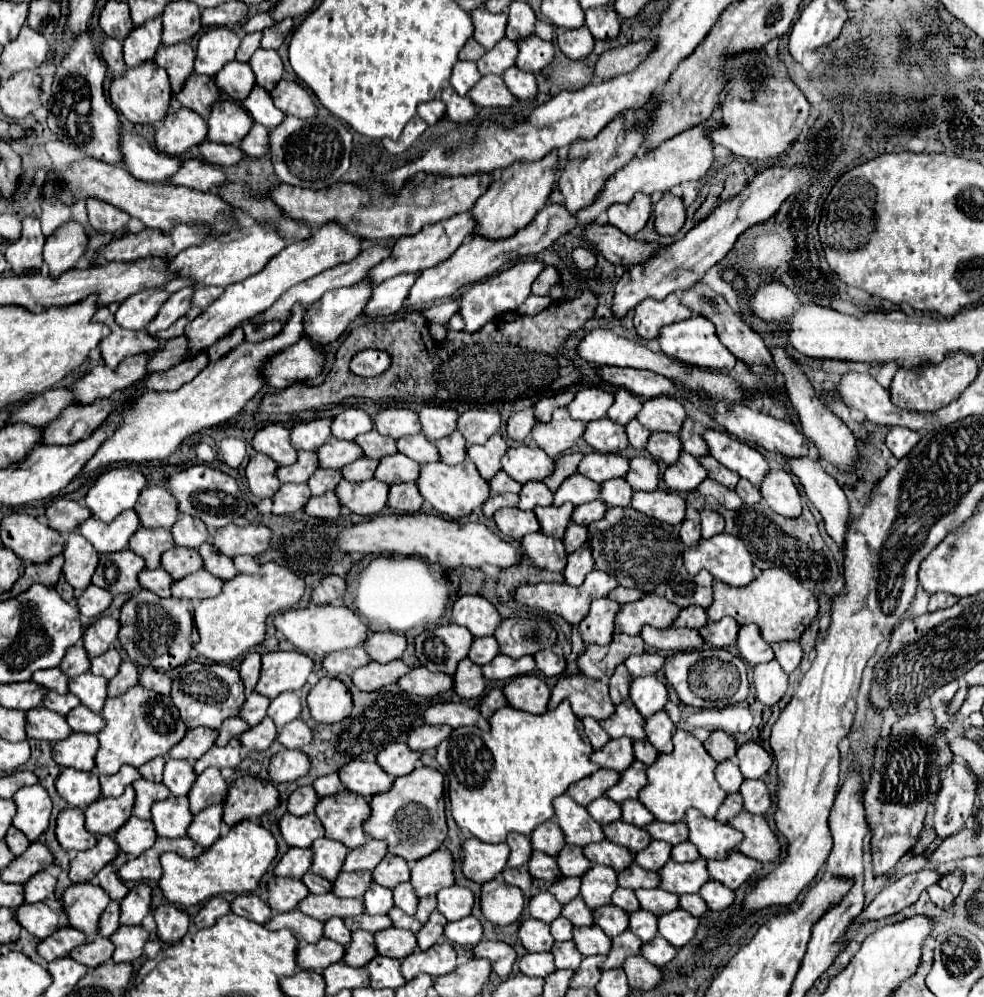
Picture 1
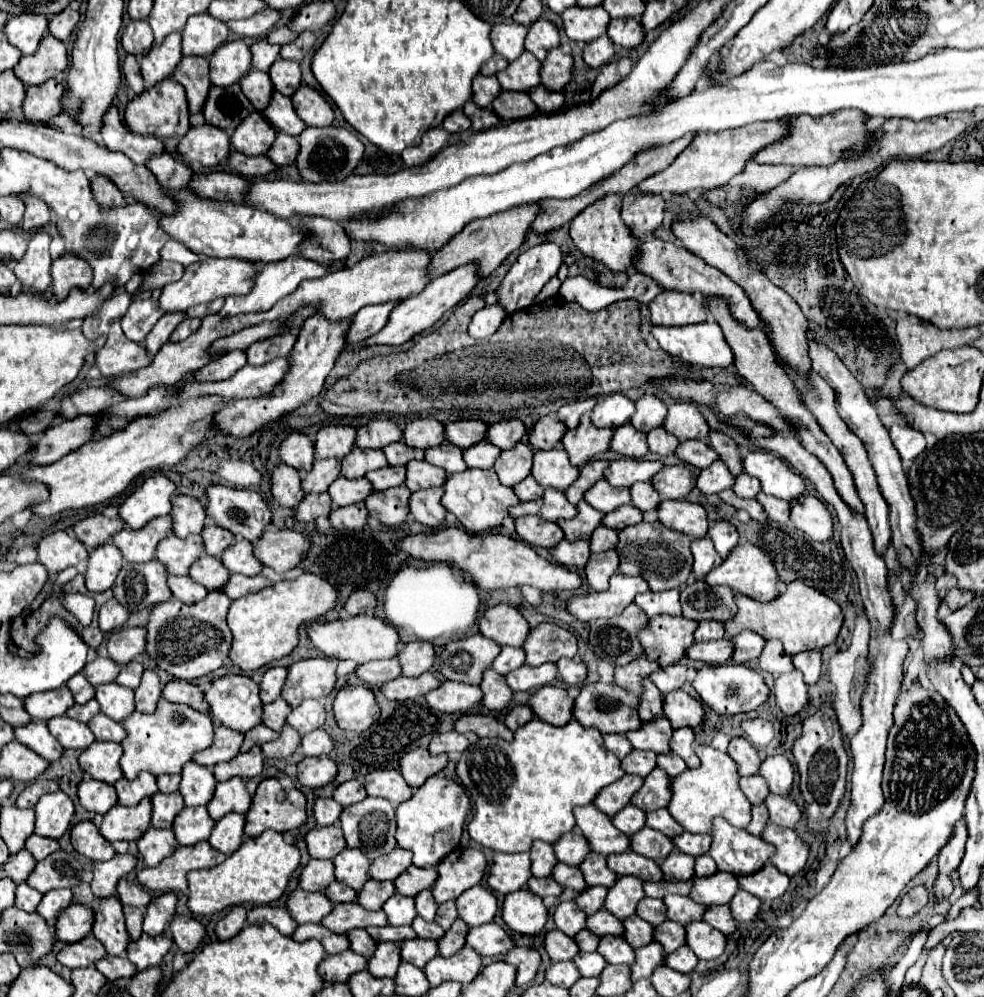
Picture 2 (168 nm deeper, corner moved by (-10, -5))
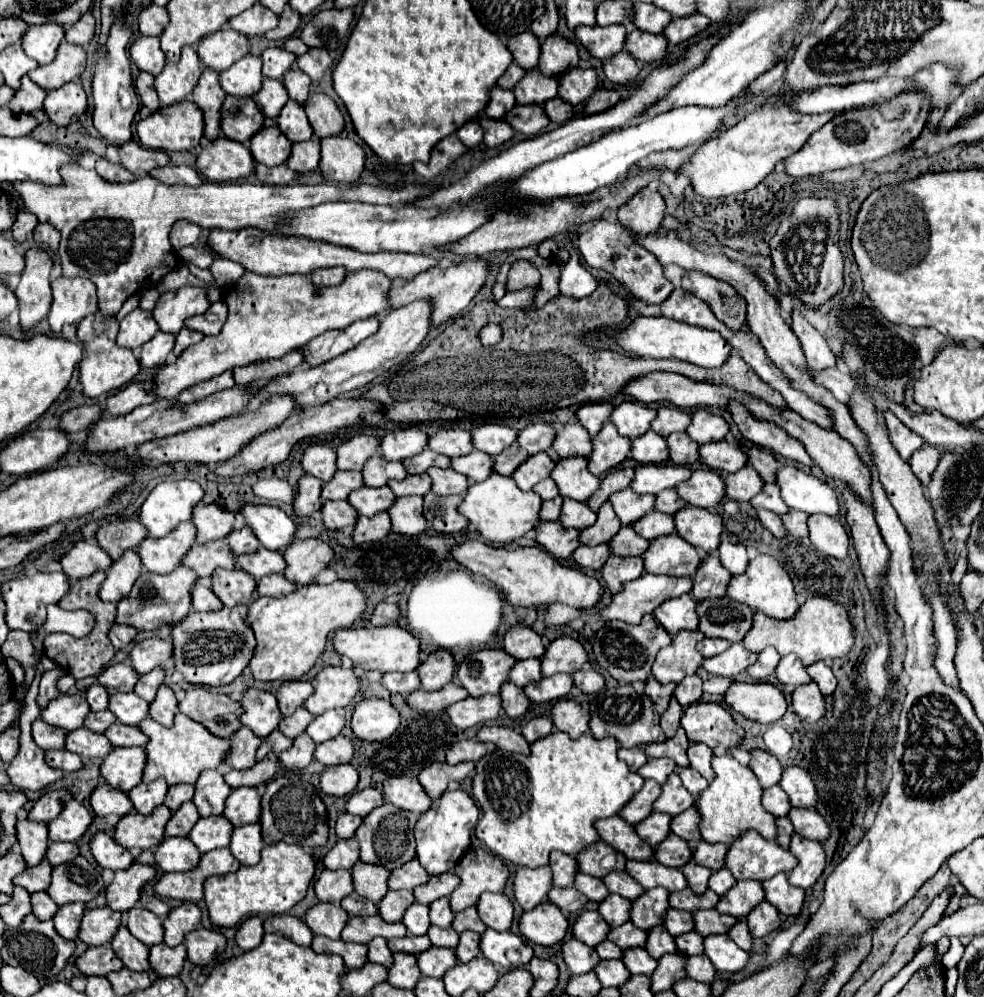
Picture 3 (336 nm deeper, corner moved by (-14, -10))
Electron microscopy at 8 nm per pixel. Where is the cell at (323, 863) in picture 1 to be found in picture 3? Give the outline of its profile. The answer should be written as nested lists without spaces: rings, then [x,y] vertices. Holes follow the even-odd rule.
[[[357,862],[351,870],[353,874],[353,884],[355,884],[355,892],[375,904],[379,904],[379,900],[383,900],[383,896],[387,894],[389,886],[387,880],[391,876],[391,872],[387,868],[379,868],[377,864],[365,864],[365,862]]]

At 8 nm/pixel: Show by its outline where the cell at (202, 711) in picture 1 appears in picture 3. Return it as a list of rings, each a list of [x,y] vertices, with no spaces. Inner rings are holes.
[[[247,690],[241,704],[245,706],[245,714],[241,716],[243,726],[249,726],[259,738],[269,736],[279,726],[279,720],[283,718],[279,710],[279,702],[271,692]]]

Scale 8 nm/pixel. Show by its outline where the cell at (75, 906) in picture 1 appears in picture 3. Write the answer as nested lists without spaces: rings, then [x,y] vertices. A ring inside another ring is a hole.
[[[121,926],[117,930],[115,938],[111,940],[111,948],[117,952],[117,956],[123,960],[123,964],[129,970],[149,972],[151,976],[155,976],[155,972],[149,964],[149,946],[145,946],[135,936],[131,936],[131,932],[125,926]]]

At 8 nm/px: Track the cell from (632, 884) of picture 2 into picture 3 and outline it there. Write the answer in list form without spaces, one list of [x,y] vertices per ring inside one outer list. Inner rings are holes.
[[[653,888],[633,902],[631,922],[643,930],[649,930],[657,924],[663,924],[667,910],[669,910],[667,888]]]

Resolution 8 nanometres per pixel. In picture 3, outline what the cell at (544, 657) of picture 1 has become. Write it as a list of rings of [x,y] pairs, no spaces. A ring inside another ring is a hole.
[[[593,668],[575,672],[573,680],[575,680],[575,686],[585,694],[593,694],[593,692],[597,692],[597,690],[601,690],[605,686],[605,678],[599,672],[595,672]]]

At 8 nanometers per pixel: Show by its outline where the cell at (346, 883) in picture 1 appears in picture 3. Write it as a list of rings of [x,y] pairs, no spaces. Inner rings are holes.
[[[399,890],[399,892],[387,892],[387,896],[379,902],[379,916],[387,922],[401,922],[403,912],[415,902],[415,896],[411,890]]]

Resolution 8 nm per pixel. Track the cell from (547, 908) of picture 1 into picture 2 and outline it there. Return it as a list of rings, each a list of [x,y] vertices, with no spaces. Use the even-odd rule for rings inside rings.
[[[561,901],[553,913],[555,927],[571,937],[575,933],[579,933],[581,929],[585,929],[585,919],[587,919],[587,915],[573,901]]]

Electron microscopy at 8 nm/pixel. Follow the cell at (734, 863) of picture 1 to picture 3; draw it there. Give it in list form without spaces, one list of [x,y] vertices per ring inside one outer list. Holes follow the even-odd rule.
[[[785,874],[773,876],[773,880],[765,880],[763,882],[763,890],[767,896],[767,902],[775,904],[775,908],[785,914],[785,916],[797,916],[803,908],[803,900],[805,900],[805,890],[803,888],[795,888],[787,882]]]

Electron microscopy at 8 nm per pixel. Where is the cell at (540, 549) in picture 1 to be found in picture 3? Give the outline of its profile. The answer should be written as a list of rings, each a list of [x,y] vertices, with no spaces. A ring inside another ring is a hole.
[[[599,544],[593,548],[591,546],[579,546],[573,554],[573,560],[577,562],[577,566],[581,566],[585,570],[601,570],[609,556],[611,556],[609,544]]]

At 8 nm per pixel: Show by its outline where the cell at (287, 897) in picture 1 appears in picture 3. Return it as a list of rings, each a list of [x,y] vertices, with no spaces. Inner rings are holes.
[[[319,902],[305,914],[305,924],[313,930],[313,934],[327,938],[341,938],[341,930],[345,928],[349,914],[343,912],[341,906]]]

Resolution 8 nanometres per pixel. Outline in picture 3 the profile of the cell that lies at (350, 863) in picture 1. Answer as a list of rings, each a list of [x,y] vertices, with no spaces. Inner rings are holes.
[[[411,860],[411,862],[407,862],[401,868],[391,872],[389,888],[391,890],[413,890],[415,886],[427,884],[427,878],[429,878],[429,874],[419,864],[419,860]]]

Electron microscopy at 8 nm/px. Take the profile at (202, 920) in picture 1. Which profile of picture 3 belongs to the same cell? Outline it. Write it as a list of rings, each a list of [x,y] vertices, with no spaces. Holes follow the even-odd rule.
[[[251,916],[241,924],[235,938],[237,938],[237,944],[247,952],[247,950],[253,950],[253,948],[257,948],[261,944],[263,934],[265,934],[263,932],[263,918]]]

